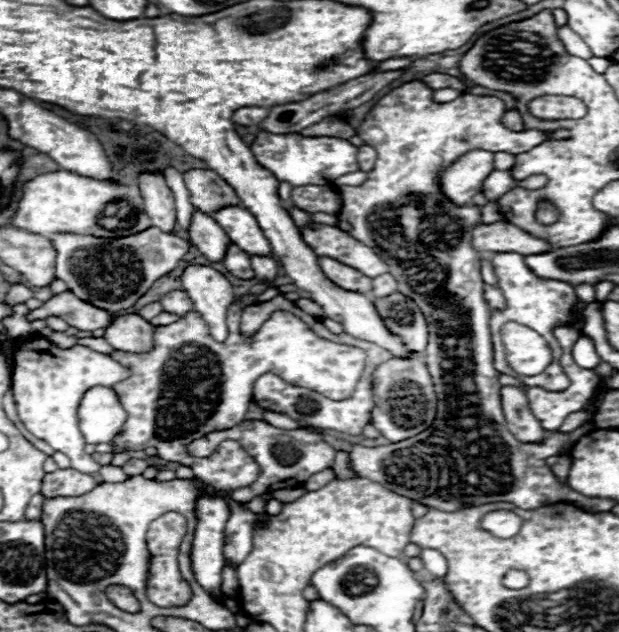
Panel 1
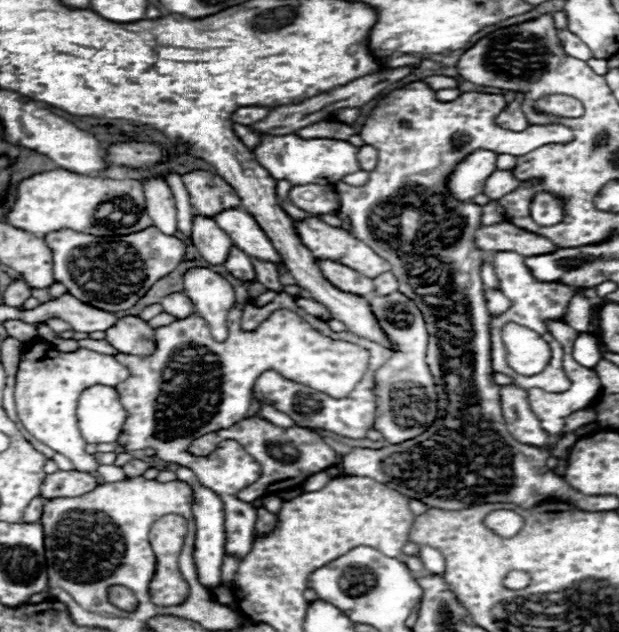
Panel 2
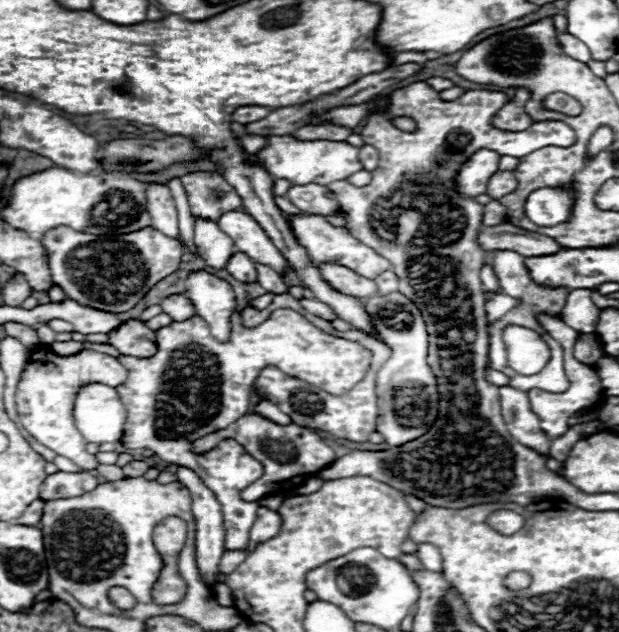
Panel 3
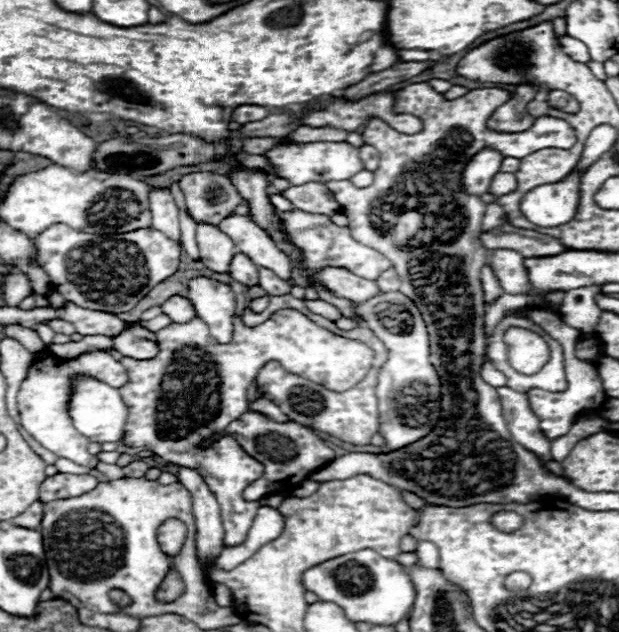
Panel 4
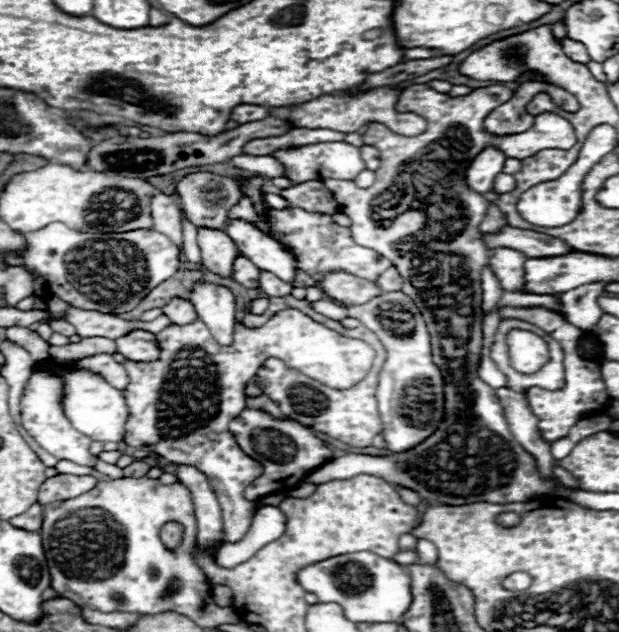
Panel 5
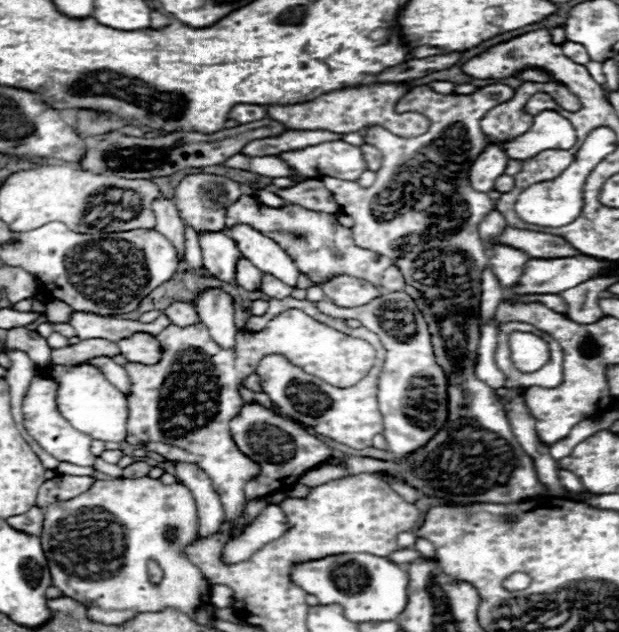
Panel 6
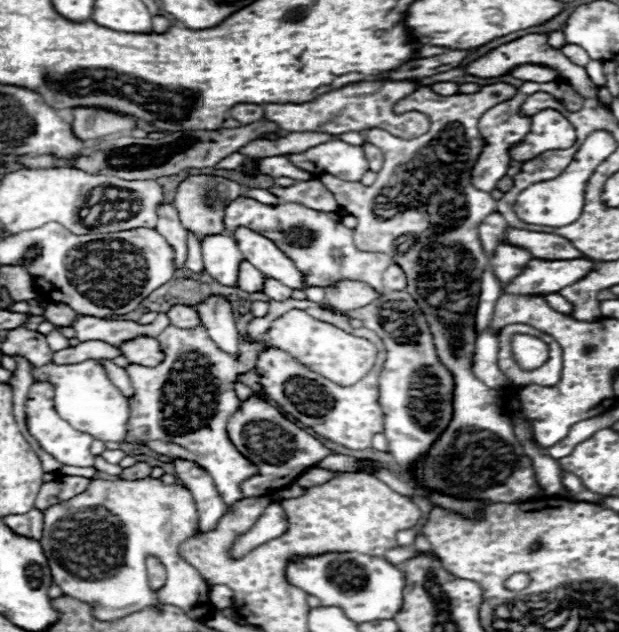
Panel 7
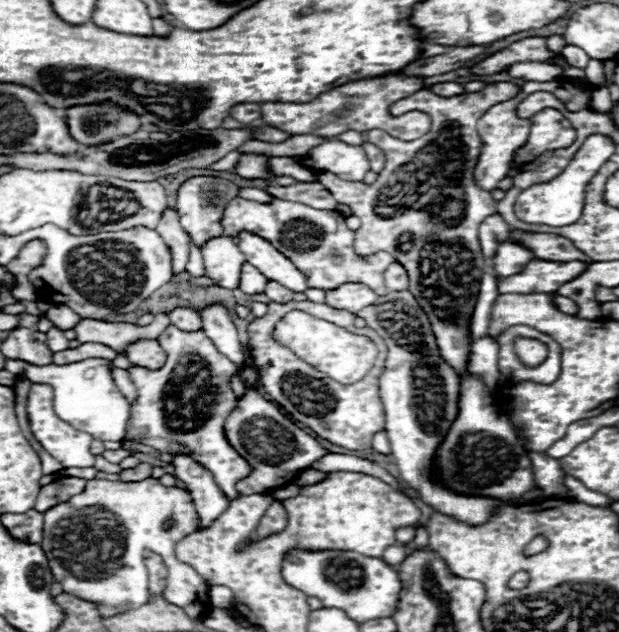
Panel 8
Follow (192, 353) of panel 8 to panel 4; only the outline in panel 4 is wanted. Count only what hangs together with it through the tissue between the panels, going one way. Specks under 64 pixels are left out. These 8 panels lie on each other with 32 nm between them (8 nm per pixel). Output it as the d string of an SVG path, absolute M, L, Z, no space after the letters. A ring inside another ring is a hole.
M280 310L274 312L272 318L256 328L248 328L242 324L242 320L236 316L236 338L232 344L218 344L212 336L208 326L196 318L188 324L170 324L168 328L162 328L156 332L158 340L158 356L156 360L128 360L122 358L122 364L128 372L128 384L120 388L120 394L124 398L124 404L128 406L128 420L124 428L124 444L132 448L148 448L166 462L178 464L178 466L188 466L198 470L206 482L210 484L212 492L216 494L220 506L222 506L222 520L224 520L224 544L242 544L252 520L256 516L256 510L260 504L248 504L248 500L242 498L242 492L248 484L252 484L256 478L262 476L264 468L260 462L252 460L240 444L232 438L226 436L226 442L214 442L212 446L200 448L200 442L224 432L226 426L240 418L248 410L248 386L254 382L258 376L258 370L268 362L268 360L278 360L286 370L300 374L312 382L318 382L326 388L332 388L336 392L344 392L358 384L370 370L374 350L368 348L360 340L350 340L344 336L336 336L330 330L314 324L308 316L296 310Z

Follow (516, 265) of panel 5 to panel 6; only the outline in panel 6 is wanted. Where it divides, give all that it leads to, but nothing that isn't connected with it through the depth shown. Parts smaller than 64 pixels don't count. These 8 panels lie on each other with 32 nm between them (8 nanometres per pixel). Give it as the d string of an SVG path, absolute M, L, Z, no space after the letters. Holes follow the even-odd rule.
M496 246L490 254L490 268L504 288L510 288L524 272L524 264L530 260L526 252L508 246Z

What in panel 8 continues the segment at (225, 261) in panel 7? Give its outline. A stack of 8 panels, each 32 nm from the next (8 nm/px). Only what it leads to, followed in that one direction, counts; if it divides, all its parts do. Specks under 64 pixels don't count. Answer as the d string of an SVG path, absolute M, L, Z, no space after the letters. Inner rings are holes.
M220 236L216 240L208 240L208 246L202 248L202 256L206 276L212 278L214 284L228 290L236 290L240 286L240 270L246 258L232 238Z

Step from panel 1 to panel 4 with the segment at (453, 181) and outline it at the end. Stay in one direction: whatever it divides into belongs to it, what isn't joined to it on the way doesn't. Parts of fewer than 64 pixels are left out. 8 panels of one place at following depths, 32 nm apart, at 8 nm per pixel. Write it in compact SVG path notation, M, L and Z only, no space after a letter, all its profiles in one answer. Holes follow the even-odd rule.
M484 148L484 152L478 152L462 172L464 188L470 194L488 192L492 178L500 172L502 160L504 156L492 148Z

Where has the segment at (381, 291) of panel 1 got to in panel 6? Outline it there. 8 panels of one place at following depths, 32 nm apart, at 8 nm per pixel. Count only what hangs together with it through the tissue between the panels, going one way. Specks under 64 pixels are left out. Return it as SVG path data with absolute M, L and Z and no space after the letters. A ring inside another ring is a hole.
M390 266L386 268L384 276L382 276L382 288L386 292L398 292L398 290L404 290L404 276L400 274L400 270L396 266Z

